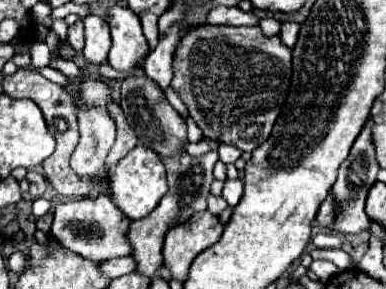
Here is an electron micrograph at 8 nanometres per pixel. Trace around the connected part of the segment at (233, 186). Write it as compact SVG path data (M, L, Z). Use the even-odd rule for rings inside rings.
M225 180L223 188L223 198L227 200L229 206L237 206L243 196L243 182L241 180Z

